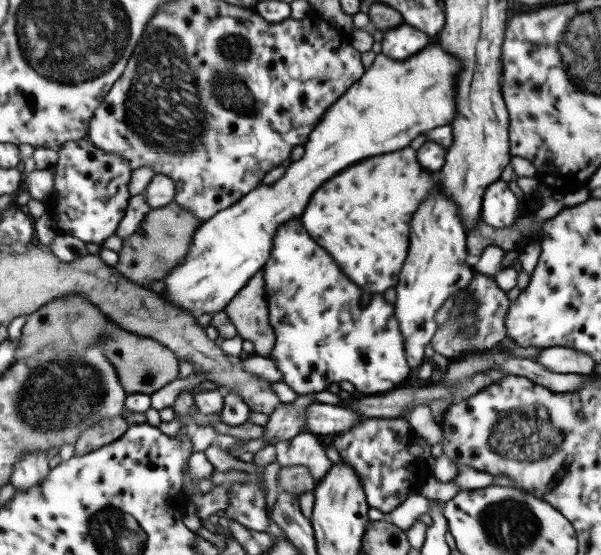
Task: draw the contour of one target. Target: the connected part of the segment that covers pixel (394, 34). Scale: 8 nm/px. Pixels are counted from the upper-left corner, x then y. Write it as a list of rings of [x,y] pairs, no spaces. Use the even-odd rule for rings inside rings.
[[[400,26],[384,33],[381,52],[394,60],[406,60],[430,44],[430,36],[414,26]]]

